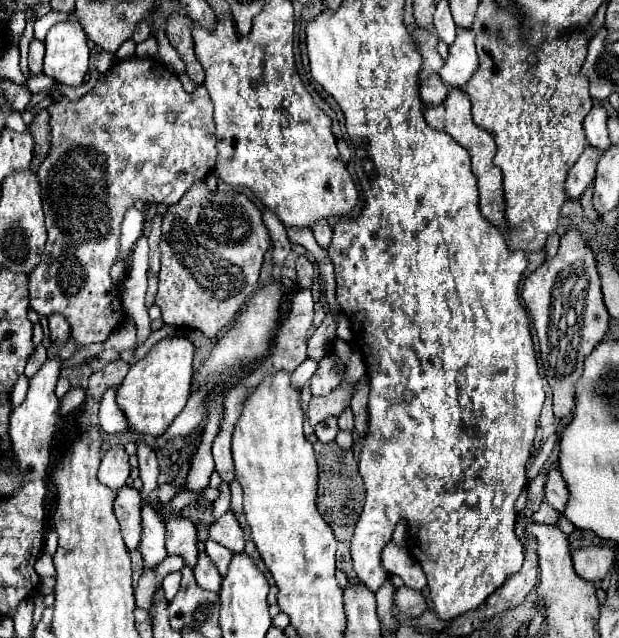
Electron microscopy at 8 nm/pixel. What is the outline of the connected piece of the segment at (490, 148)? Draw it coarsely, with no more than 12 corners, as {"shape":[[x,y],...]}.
{"shape":[[468,94],[424,106],[426,122],[448,132],[472,158],[482,216],[504,230],[496,144],[474,124]]}

